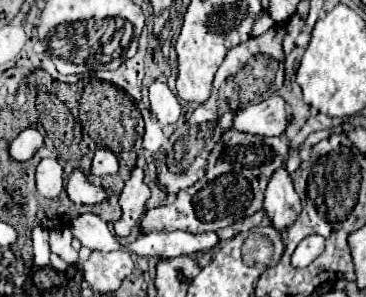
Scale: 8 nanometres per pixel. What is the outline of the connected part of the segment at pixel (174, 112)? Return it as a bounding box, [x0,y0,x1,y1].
[148,80,180,124]

